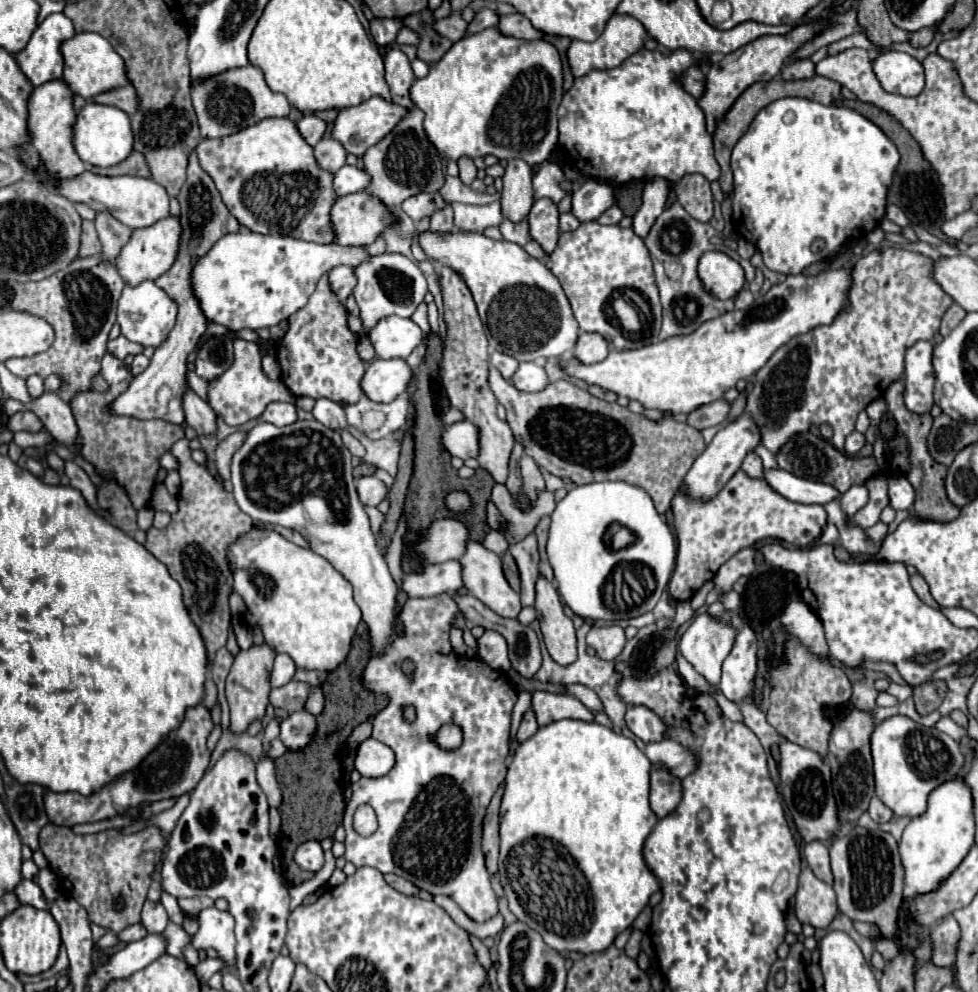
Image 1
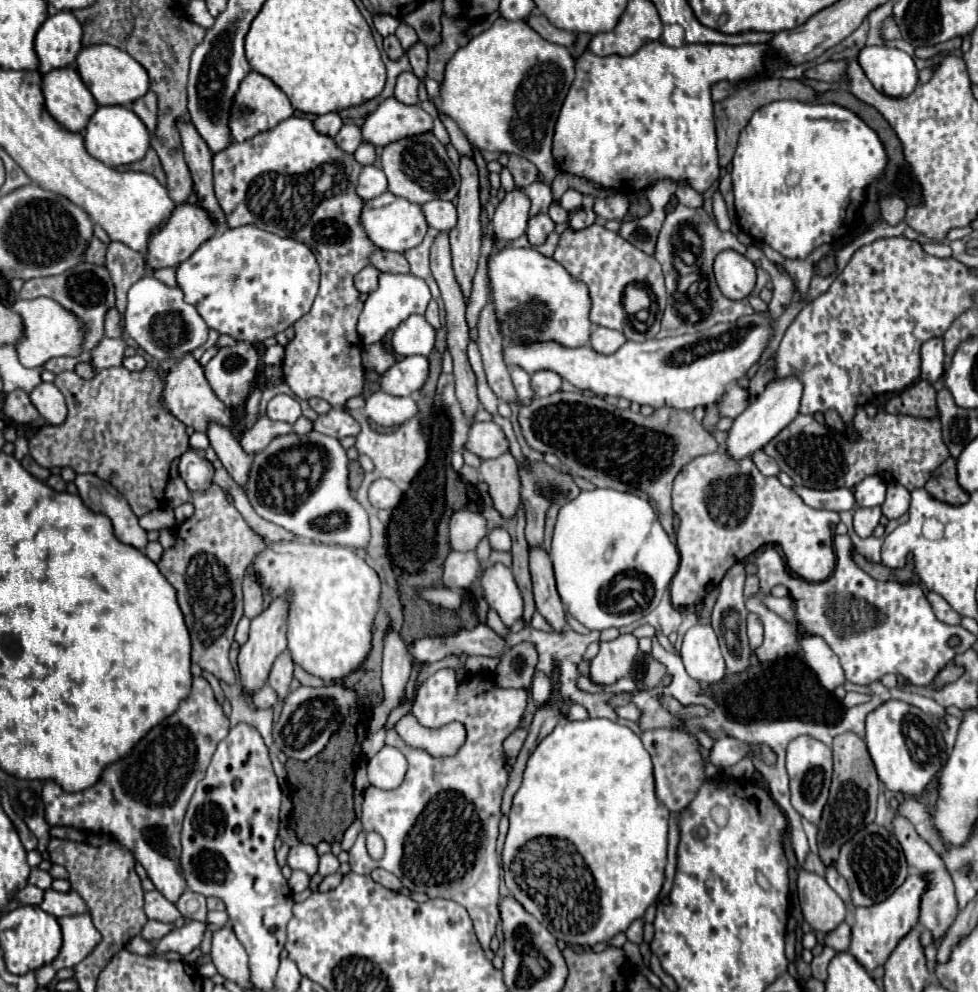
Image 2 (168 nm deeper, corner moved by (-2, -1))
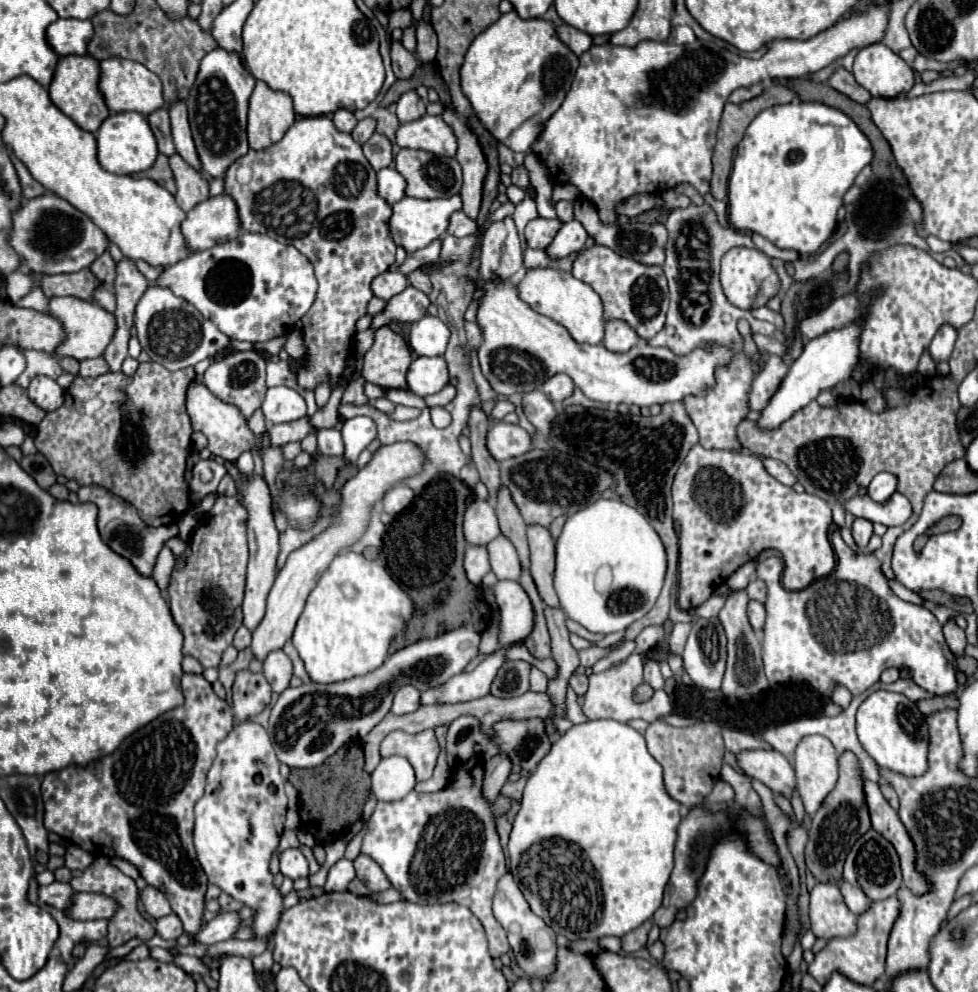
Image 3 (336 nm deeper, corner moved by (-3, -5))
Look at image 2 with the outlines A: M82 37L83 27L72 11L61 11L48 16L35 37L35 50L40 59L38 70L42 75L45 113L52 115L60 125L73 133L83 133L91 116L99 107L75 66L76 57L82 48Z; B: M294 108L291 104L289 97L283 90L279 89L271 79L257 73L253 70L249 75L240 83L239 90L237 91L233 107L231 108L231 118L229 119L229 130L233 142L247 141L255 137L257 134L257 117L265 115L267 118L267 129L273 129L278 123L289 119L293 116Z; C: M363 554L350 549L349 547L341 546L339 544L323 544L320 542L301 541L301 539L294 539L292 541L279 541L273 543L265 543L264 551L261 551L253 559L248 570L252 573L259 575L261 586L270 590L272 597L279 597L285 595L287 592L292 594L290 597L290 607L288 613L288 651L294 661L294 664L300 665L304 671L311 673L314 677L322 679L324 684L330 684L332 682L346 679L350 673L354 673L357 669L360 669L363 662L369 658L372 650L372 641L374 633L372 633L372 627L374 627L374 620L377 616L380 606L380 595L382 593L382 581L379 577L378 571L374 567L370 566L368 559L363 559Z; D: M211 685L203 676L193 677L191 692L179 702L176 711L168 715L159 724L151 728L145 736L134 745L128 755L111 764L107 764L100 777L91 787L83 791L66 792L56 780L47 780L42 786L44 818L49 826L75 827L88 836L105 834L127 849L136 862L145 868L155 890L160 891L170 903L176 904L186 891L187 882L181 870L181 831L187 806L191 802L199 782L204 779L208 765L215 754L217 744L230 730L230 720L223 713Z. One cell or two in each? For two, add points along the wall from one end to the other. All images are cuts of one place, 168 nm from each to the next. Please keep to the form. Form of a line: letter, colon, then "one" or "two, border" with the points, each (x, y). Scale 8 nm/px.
A: two, border (74, 65), (68, 64), (59, 68), (52, 68), (42, 76)
B: one
C: one
D: one

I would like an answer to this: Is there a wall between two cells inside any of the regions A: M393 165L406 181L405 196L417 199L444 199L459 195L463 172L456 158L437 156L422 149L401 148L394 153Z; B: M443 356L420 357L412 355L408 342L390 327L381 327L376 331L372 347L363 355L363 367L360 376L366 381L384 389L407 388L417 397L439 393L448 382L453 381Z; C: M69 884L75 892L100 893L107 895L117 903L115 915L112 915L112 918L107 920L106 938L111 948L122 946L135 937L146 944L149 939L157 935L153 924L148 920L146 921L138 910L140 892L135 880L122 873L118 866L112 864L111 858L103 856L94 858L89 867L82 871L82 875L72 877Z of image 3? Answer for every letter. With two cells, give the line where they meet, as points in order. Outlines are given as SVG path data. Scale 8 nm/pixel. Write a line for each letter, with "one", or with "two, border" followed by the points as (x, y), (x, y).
A: one
B: two, border (412, 356), (405, 373), (407, 387)
C: one

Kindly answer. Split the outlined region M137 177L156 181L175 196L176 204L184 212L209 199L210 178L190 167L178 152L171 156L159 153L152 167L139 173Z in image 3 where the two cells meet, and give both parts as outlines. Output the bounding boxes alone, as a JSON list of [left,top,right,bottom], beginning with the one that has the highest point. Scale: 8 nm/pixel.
[[169,152,209,212],[137,153,177,195]]

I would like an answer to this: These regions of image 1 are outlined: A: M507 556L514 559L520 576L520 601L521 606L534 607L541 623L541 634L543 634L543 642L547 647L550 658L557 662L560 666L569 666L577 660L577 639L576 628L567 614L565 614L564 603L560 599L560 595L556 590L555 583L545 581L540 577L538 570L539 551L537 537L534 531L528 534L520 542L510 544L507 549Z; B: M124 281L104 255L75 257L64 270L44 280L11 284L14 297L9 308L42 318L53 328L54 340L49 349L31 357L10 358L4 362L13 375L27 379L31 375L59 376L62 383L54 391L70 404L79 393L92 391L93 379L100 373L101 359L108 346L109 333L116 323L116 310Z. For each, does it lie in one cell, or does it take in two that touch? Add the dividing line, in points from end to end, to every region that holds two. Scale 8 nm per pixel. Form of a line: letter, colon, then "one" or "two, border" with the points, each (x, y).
A: two, border (540, 577), (535, 582), (534, 606)
B: one

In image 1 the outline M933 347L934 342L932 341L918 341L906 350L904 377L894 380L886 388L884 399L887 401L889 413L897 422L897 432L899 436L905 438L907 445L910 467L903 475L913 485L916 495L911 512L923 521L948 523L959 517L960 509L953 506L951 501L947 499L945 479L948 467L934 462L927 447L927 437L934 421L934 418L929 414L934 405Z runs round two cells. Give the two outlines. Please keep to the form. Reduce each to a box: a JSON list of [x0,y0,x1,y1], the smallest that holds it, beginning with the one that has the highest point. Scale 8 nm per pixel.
[[902,341,934,414],[884,379,960,523]]

